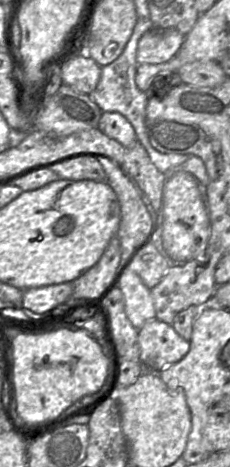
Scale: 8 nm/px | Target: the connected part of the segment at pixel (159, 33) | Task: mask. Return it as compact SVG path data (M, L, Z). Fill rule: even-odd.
M153 27L141 37L137 48L137 64L161 64L170 60L181 48L186 36L173 28Z

